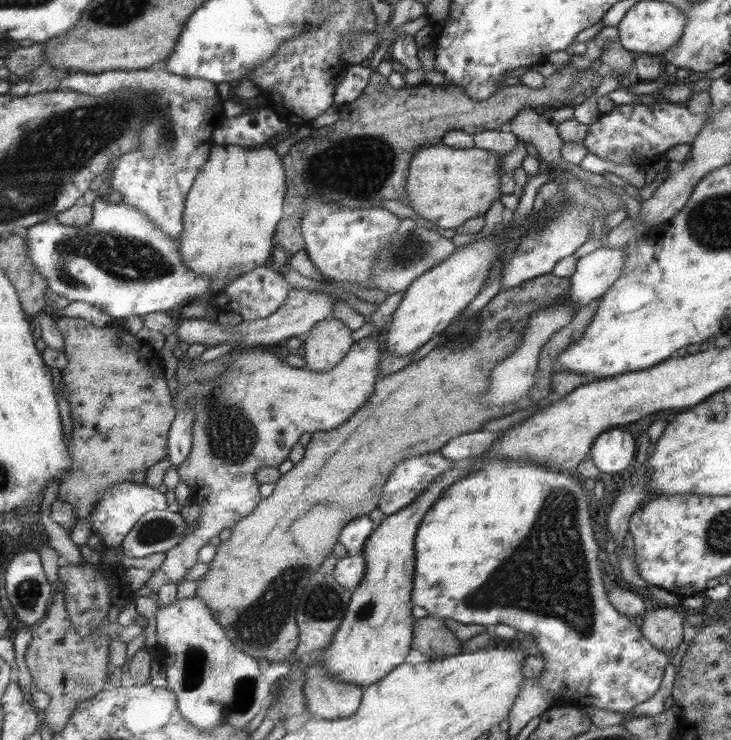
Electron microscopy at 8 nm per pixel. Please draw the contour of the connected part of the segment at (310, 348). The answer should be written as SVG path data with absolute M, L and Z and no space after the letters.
M327 316L316 322L312 330L302 338L304 368L311 371L327 371L335 367L351 347L349 327Z

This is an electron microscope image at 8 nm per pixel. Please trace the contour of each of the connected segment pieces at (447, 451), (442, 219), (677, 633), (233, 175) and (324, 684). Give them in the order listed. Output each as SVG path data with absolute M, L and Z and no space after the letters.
M483 429L471 434L460 434L445 442L445 446L437 452L454 464L459 464L483 454L493 444L495 438L497 438L497 432L492 433Z
M437 144L419 149L413 154L406 177L405 192L407 204L421 218L429 220L439 229L457 229L467 218L483 217L483 212L491 206L493 200L499 200L499 159L501 154L493 154L481 148L455 149Z
M672 607L657 608L645 611L641 631L644 637L657 649L667 652L675 652L677 646L683 642L683 618L684 612Z
M233 144L213 145L208 161L201 172L197 173L184 203L184 228L177 242L184 266L198 276L209 276L212 279L209 290L196 299L211 304L213 296L223 292L219 288L226 286L224 280L230 278L230 274L234 274L235 279L241 273L265 266L274 242L275 224L278 224L282 216L281 200L285 196L285 174L275 152L267 146L251 149Z
M308 659L304 695L311 718L340 720L356 714L362 701L363 688L327 677L317 660Z

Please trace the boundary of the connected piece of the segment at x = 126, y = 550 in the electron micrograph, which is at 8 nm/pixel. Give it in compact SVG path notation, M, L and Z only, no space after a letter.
M166 509L144 512L122 540L122 553L129 558L143 558L165 552L183 540L187 525L179 512Z

